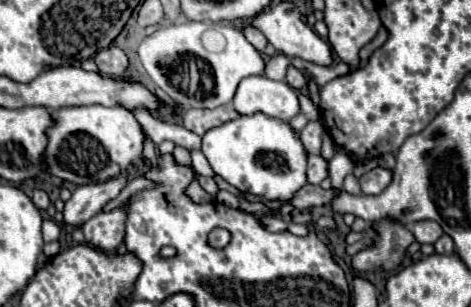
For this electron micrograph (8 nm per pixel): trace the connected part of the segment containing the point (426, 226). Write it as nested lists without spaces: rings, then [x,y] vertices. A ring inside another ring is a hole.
[[[418,221],[412,229],[418,243],[436,243],[436,239],[444,233],[436,221]]]

